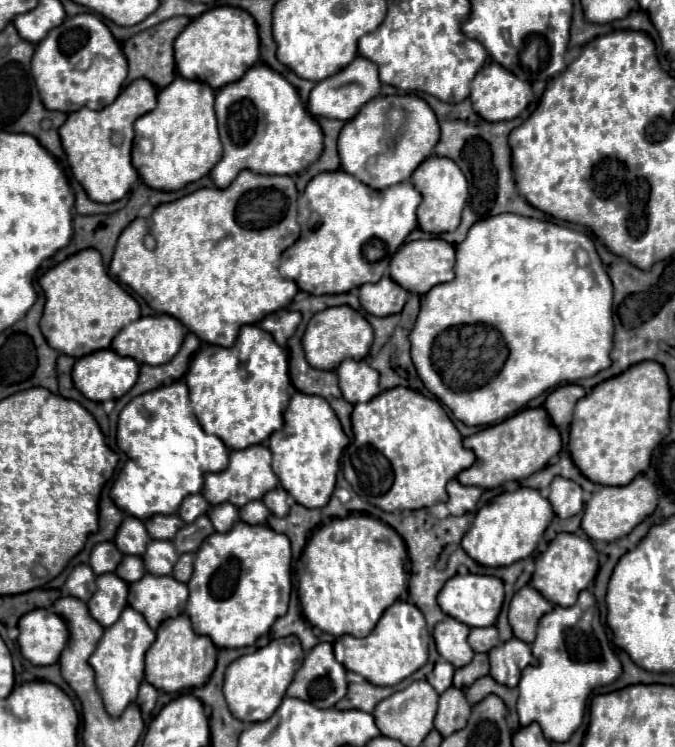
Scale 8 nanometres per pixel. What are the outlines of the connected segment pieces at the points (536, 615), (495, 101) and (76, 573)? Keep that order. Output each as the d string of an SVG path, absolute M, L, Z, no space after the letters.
M521 587L509 605L509 625L513 635L525 643L531 643L535 639L537 621L551 609L551 601L547 601L535 587Z
M491 61L487 65L483 65L479 69L479 73L475 75L473 83L471 83L471 103L473 109L485 119L485 121L507 121L507 119L515 119L531 101L533 91L531 85L527 81L519 81L519 77L515 77L511 71L503 69L503 65Z
M77 565L63 585L65 595L73 595L81 601L89 601L95 593L95 573L87 565Z

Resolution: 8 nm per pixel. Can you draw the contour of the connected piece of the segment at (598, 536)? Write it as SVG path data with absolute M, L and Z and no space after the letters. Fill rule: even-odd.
M637 475L631 483L623 487L603 485L599 487L599 491L591 495L591 499L585 505L581 529L587 533L591 541L605 541L605 543L615 541L619 537L625 537L637 523L641 523L647 515L651 515L657 507L657 499L659 499L657 489L653 481L647 479L645 475Z

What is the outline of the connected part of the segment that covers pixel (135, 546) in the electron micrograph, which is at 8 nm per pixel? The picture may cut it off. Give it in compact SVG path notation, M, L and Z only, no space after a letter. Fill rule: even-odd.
M125 517L115 535L115 545L123 555L143 555L143 549L149 543L149 533L141 519Z

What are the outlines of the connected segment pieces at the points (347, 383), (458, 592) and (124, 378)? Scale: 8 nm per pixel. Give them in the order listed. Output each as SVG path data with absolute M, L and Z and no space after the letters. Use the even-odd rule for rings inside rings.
M345 359L335 371L339 377L339 389L349 403L369 401L381 393L379 373L365 359Z
M469 573L469 575L455 575L451 577L443 589L439 591L437 603L441 605L443 613L449 617L469 625L469 627L487 627L493 625L501 605L503 605L503 581L493 577L493 575L479 575L479 573Z
M101 349L77 359L73 367L75 387L93 401L123 397L139 377L139 363L119 357L113 349Z

